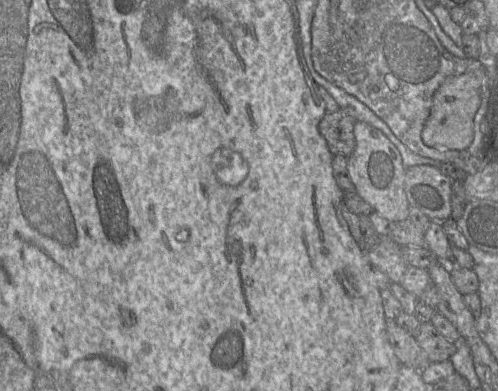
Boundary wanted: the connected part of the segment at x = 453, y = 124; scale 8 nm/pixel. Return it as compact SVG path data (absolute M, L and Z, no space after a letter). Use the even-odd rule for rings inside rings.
M464 73L446 78L433 95L430 114L421 132L425 145L437 149L465 150L474 139L474 117L482 98L482 77Z

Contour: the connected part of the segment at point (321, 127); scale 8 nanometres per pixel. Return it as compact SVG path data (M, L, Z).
M342 109L326 112L318 124L318 130L325 139L333 156L349 157L356 146L354 124L356 119Z

